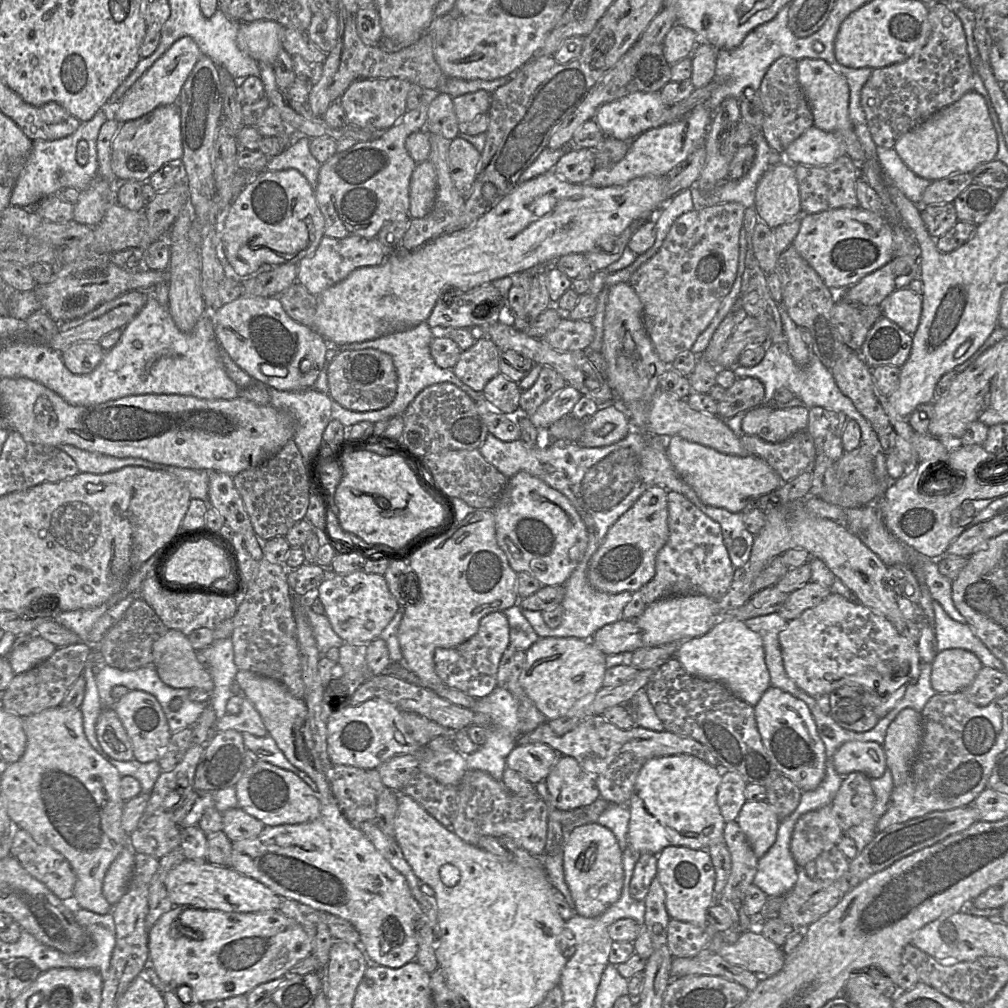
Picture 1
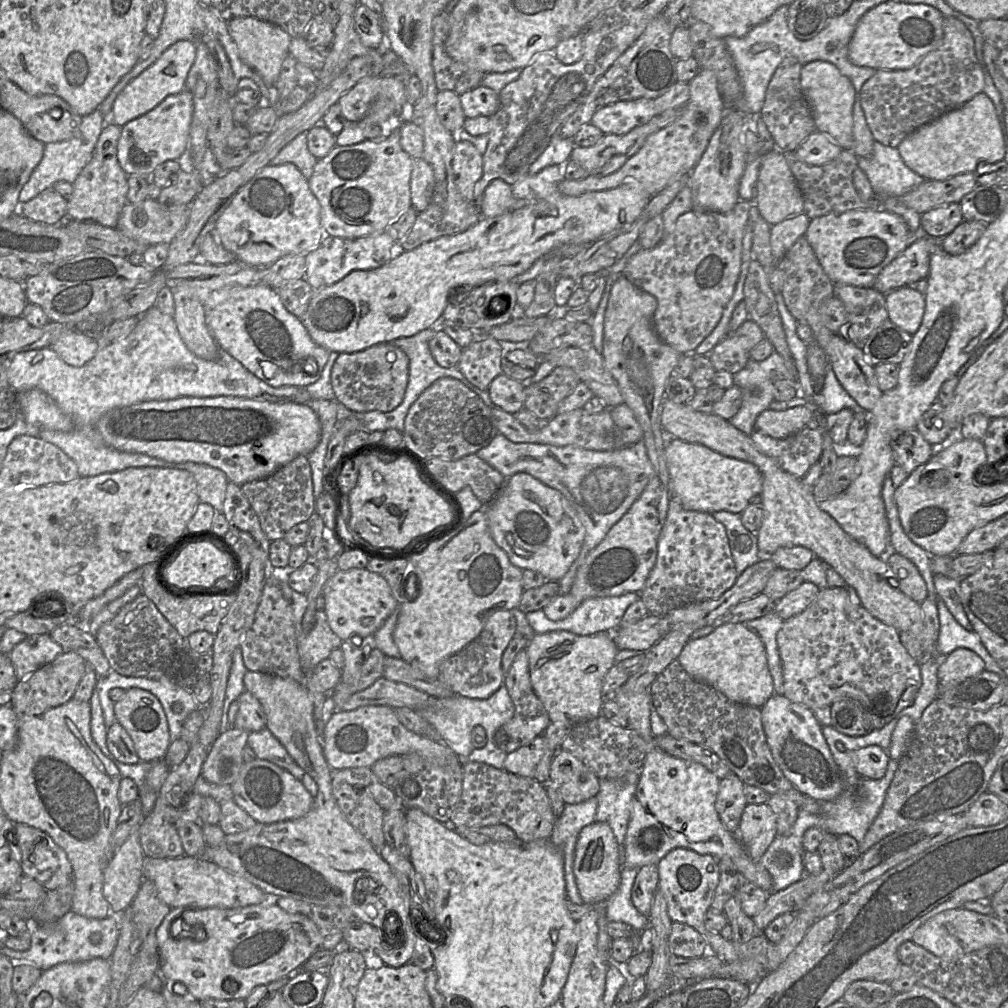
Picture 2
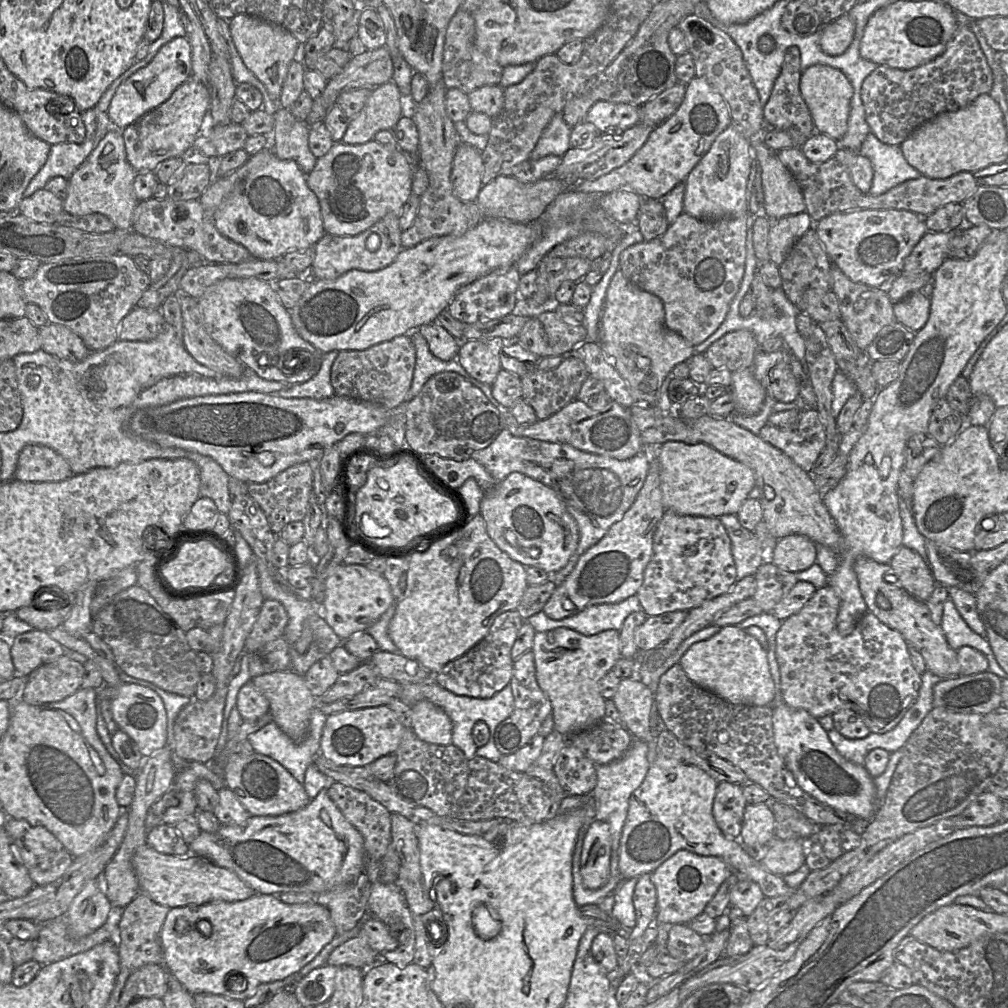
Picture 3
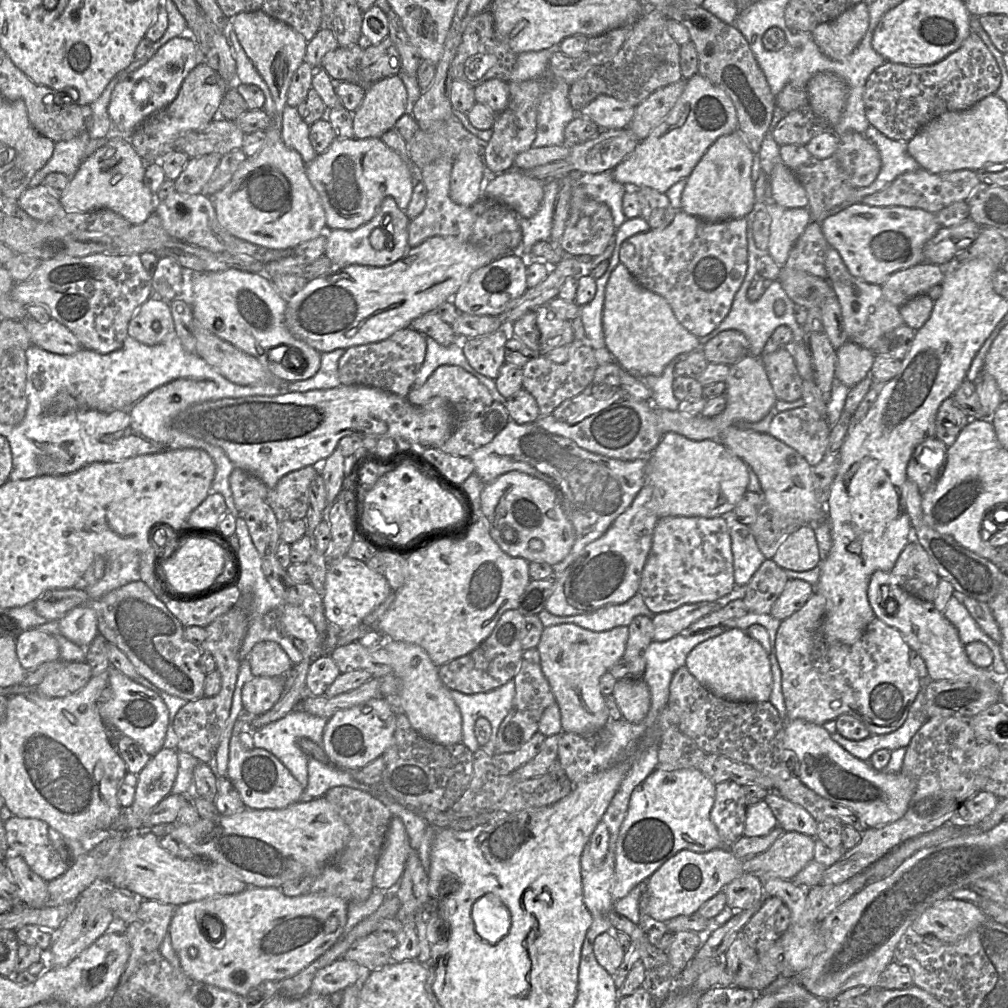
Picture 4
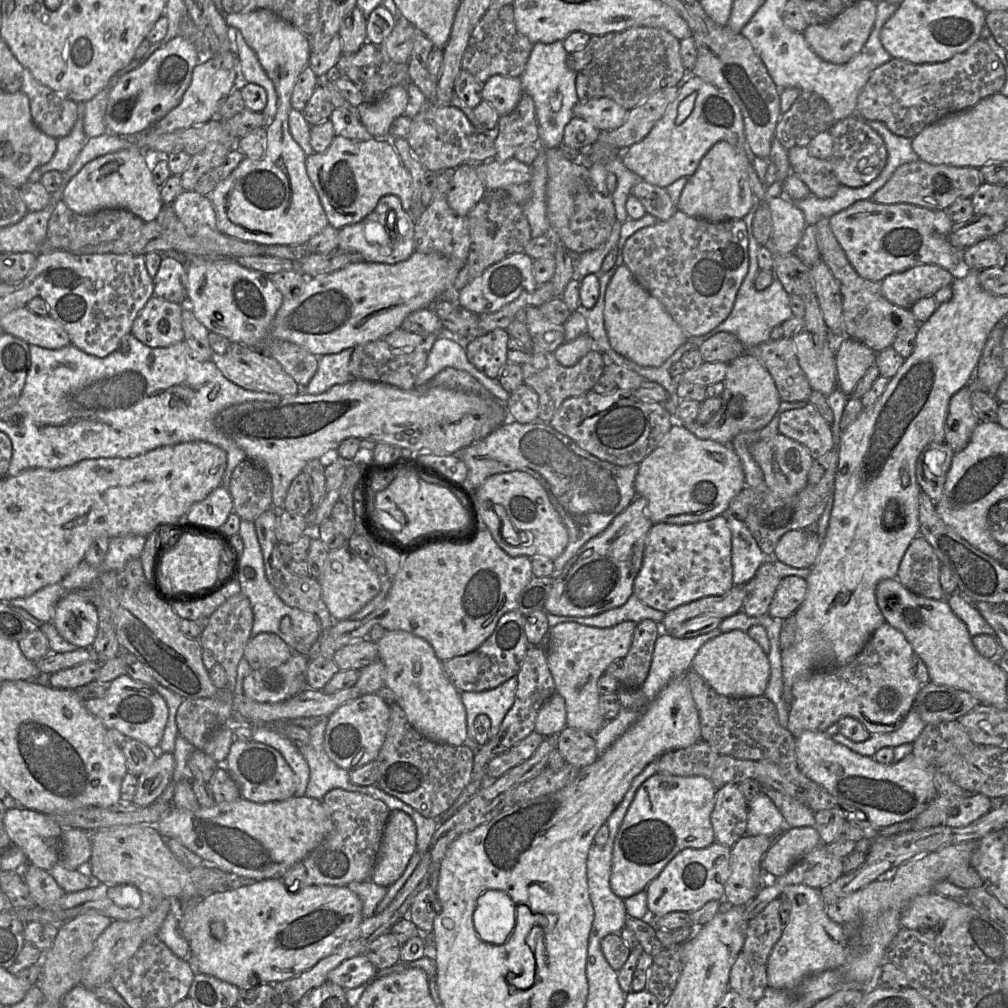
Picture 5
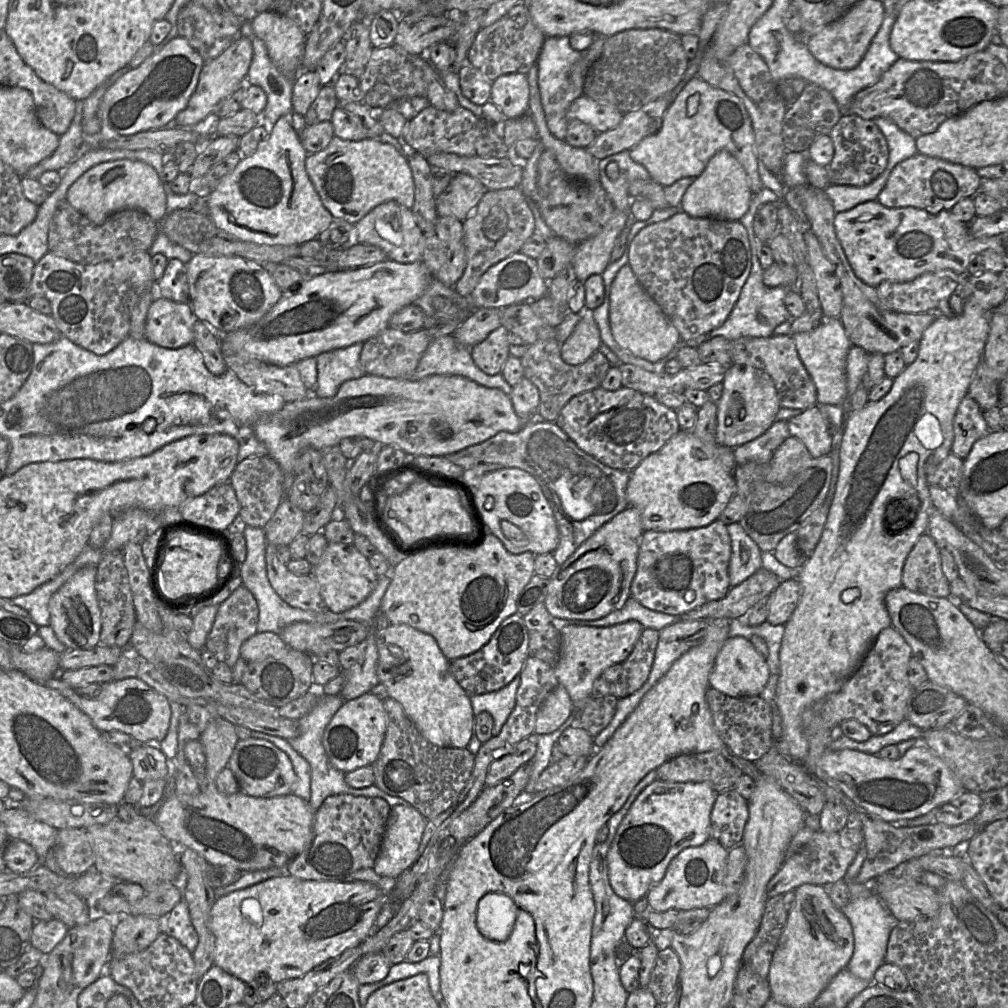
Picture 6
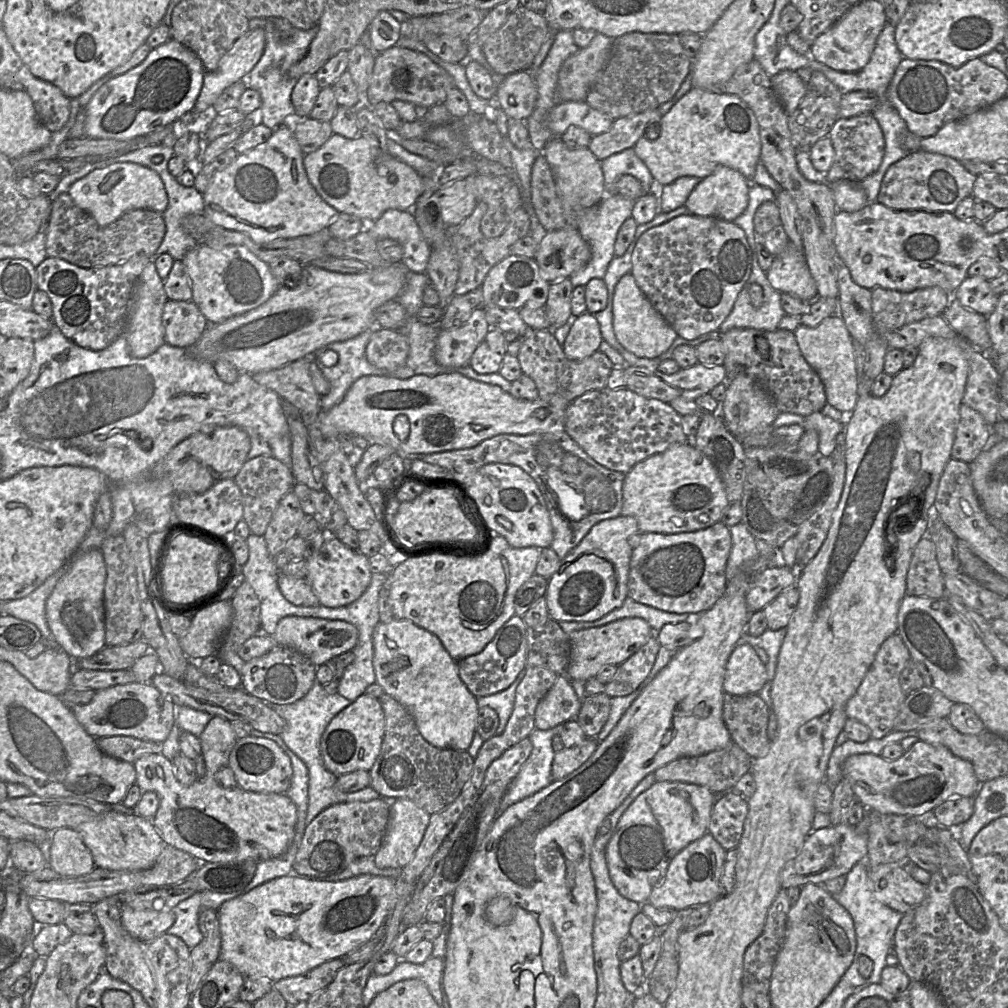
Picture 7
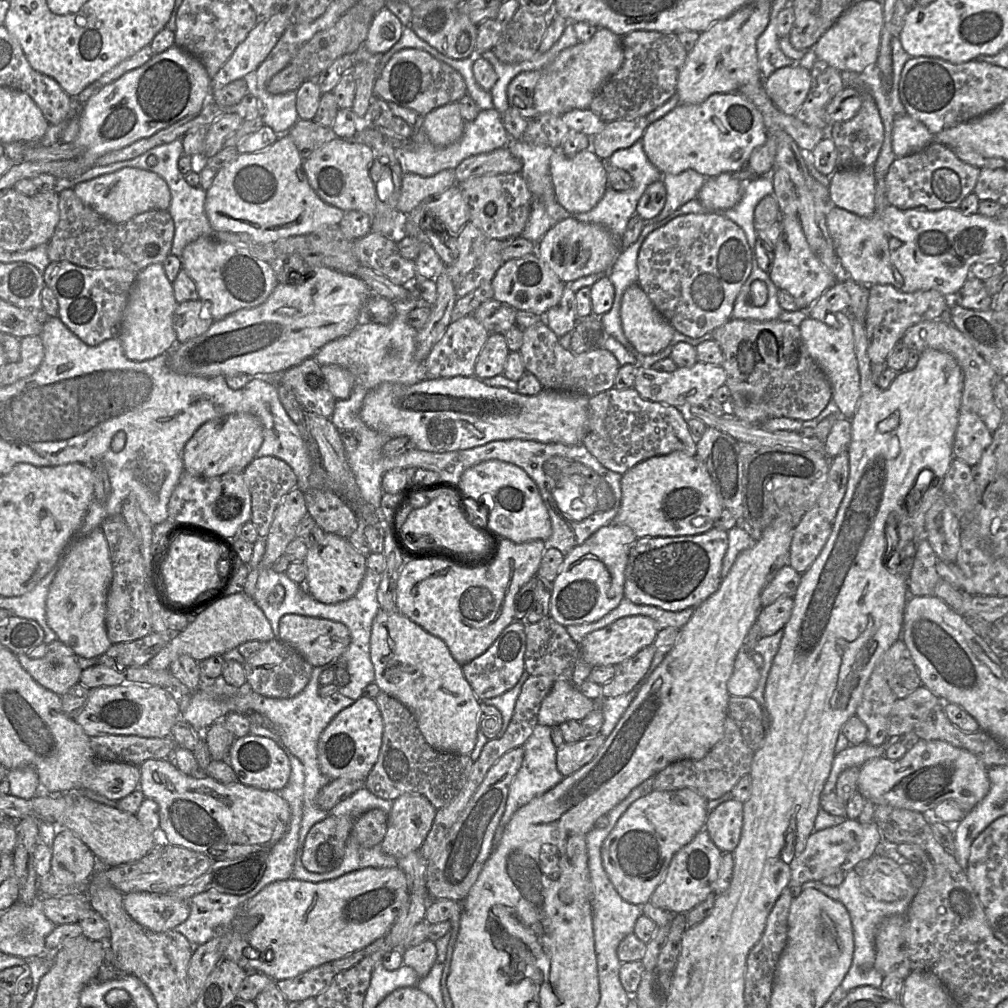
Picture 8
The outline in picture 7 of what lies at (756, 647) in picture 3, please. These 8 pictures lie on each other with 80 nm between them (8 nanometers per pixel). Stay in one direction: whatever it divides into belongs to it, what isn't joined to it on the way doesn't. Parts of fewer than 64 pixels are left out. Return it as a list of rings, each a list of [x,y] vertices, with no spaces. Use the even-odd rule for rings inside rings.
[[[748,643],[738,644],[726,664],[724,692],[735,696],[757,694],[766,681],[766,665],[754,647]]]

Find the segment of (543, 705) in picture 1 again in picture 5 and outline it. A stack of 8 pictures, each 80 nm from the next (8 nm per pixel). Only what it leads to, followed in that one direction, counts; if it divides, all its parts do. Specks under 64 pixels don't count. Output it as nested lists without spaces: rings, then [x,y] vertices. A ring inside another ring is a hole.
[[[624,621],[613,627],[598,628],[564,622],[550,628],[545,642],[546,658],[556,692],[565,700],[567,727],[595,735],[606,724],[599,706],[597,683],[613,661],[626,657],[637,624]]]

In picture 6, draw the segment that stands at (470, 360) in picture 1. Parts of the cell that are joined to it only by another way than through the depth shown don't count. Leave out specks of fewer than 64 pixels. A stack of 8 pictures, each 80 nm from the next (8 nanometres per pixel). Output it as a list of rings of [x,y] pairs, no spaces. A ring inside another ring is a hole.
[[[503,326],[492,331],[485,340],[470,348],[476,366],[488,375],[499,374],[509,356],[510,332]]]

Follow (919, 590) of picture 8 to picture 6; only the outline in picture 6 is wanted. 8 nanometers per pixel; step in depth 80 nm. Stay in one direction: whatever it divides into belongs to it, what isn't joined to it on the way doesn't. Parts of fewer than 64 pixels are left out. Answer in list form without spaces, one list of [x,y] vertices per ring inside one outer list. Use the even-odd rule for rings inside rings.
[[[928,534],[920,536],[907,556],[902,571],[902,586],[928,596],[951,596],[949,582],[941,569],[940,549]]]

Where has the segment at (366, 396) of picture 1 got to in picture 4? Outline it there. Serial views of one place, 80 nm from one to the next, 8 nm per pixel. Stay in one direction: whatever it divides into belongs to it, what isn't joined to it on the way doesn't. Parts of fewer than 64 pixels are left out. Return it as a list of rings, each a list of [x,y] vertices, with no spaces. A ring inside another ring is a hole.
[[[410,327],[395,332],[386,340],[348,348],[338,362],[340,384],[378,388],[407,398],[426,351],[426,336]]]

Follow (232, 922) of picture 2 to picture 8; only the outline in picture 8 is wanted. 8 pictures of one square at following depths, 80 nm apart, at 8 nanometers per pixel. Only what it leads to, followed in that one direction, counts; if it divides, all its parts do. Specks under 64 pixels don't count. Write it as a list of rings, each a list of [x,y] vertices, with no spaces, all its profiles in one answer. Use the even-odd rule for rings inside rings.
[[[367,867],[361,870],[356,870],[347,873],[339,878],[333,880],[326,880],[322,882],[308,882],[297,880],[295,878],[289,878],[286,880],[273,882],[261,891],[259,891],[254,897],[248,900],[240,909],[240,916],[247,916],[252,918],[258,918],[259,922],[254,929],[249,933],[248,946],[244,950],[244,955],[249,959],[251,970],[262,973],[270,977],[273,981],[280,981],[289,978],[296,977],[306,971],[316,968],[324,963],[332,963],[335,960],[343,958],[353,952],[364,949],[378,938],[381,938],[387,934],[392,925],[395,923],[402,906],[408,898],[407,881],[405,874],[398,867],[395,868],[372,868]],[[267,952],[272,952],[272,959],[267,960],[265,958]]]

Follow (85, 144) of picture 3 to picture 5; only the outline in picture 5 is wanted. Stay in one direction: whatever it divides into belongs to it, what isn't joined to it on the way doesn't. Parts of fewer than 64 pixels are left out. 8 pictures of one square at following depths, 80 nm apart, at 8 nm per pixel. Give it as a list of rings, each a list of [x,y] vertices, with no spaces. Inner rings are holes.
[[[78,102],[77,110],[77,120],[71,132],[57,140],[57,149],[52,159],[46,164],[37,167],[30,174],[28,181],[40,182],[41,177],[52,170],[63,173],[75,162],[87,140],[84,131],[85,102]]]

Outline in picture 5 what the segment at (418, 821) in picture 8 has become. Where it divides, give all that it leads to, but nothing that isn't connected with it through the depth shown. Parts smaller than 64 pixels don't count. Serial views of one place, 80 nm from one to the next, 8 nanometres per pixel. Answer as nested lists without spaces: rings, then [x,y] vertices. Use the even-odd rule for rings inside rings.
[[[401,810],[390,812],[384,829],[372,881],[390,887],[405,871],[416,851],[416,827],[412,818]]]

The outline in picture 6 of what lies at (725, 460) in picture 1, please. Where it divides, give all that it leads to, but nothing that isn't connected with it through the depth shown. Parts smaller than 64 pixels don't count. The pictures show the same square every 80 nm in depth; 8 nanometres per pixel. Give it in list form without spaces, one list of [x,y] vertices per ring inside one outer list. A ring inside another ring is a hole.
[[[681,429],[660,450],[648,455],[630,472],[626,498],[628,506],[633,506],[640,511],[644,531],[674,531],[711,524],[719,518],[736,492],[735,478],[719,460],[716,448],[704,443],[693,431]]]

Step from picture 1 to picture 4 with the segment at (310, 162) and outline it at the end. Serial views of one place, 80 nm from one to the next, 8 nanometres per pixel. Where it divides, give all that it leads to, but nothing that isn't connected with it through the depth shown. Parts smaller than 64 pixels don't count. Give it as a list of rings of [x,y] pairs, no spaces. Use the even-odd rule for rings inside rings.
[[[285,106],[282,115],[281,136],[284,144],[297,151],[305,164],[313,161],[317,153],[309,139],[310,126],[299,116],[297,108]]]

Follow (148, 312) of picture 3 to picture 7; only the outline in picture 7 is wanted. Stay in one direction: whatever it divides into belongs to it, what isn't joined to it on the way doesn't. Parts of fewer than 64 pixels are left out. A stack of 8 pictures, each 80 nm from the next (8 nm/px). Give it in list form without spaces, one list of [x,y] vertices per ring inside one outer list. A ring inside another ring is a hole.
[[[168,299],[162,313],[165,342],[179,348],[190,348],[208,327],[208,320],[192,301]]]

